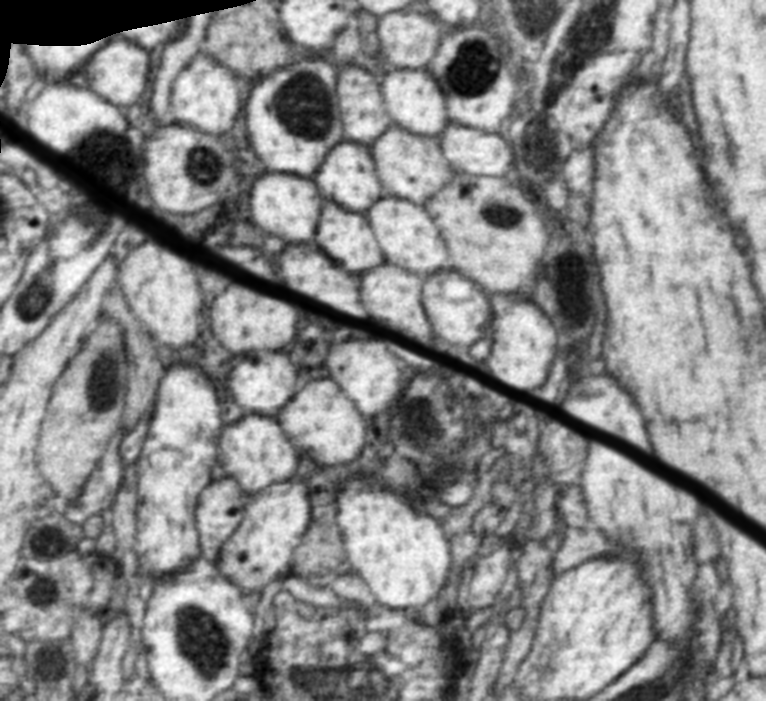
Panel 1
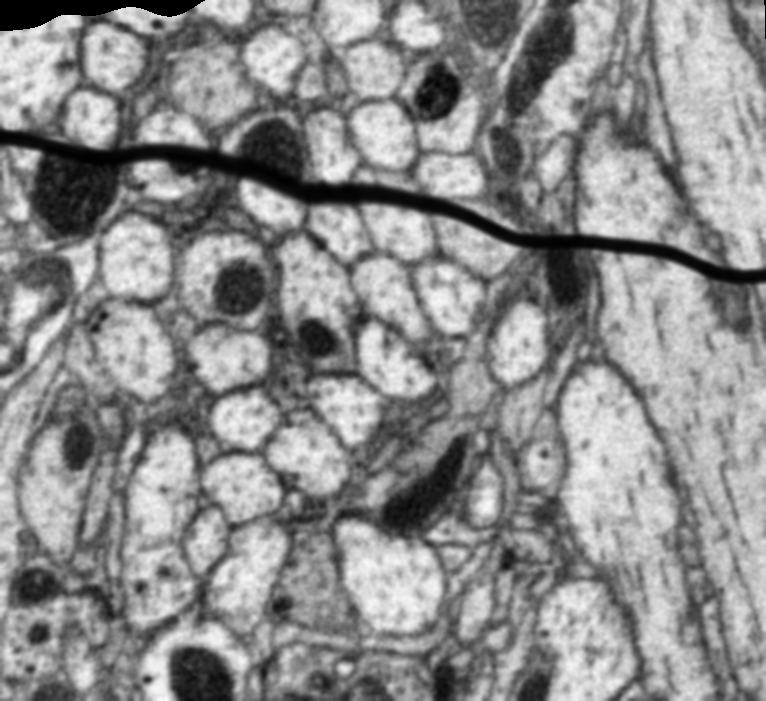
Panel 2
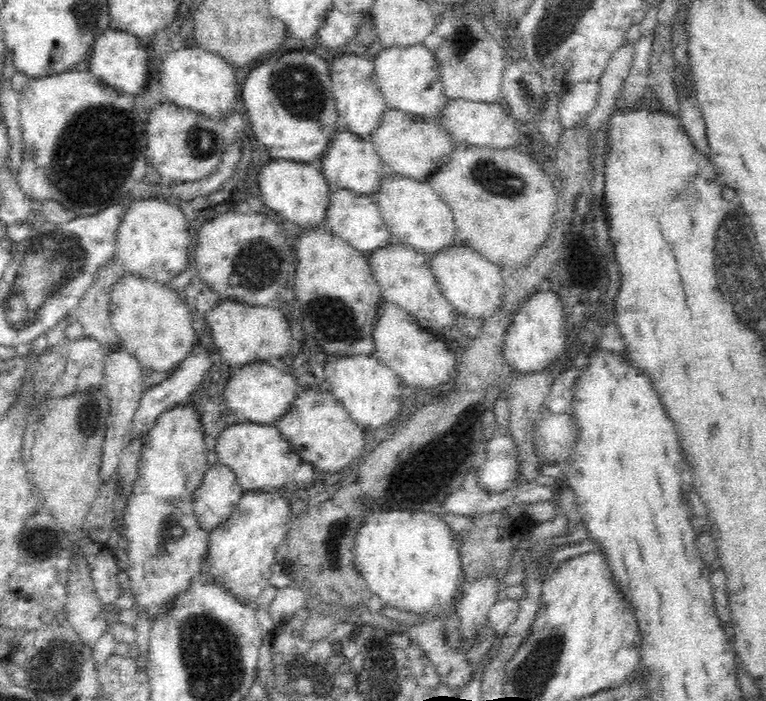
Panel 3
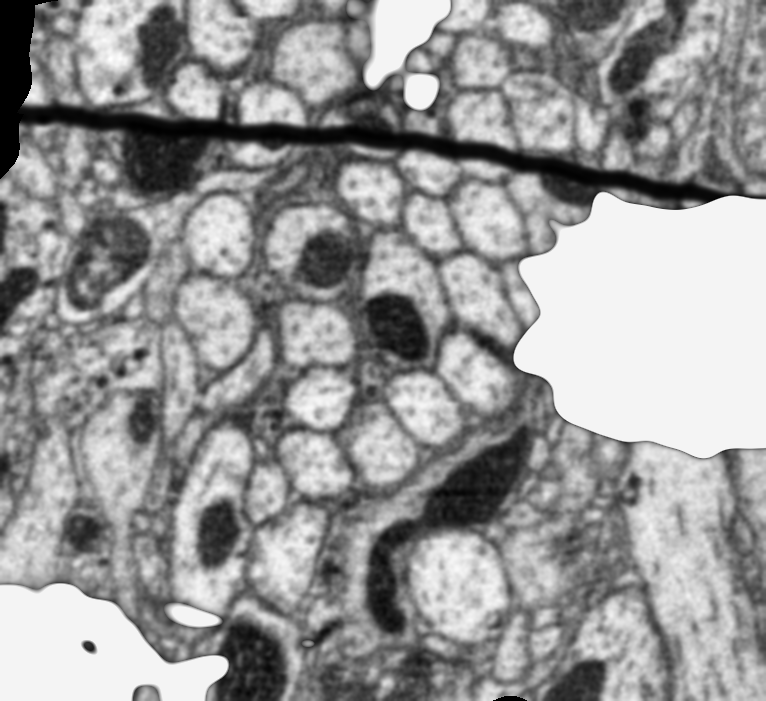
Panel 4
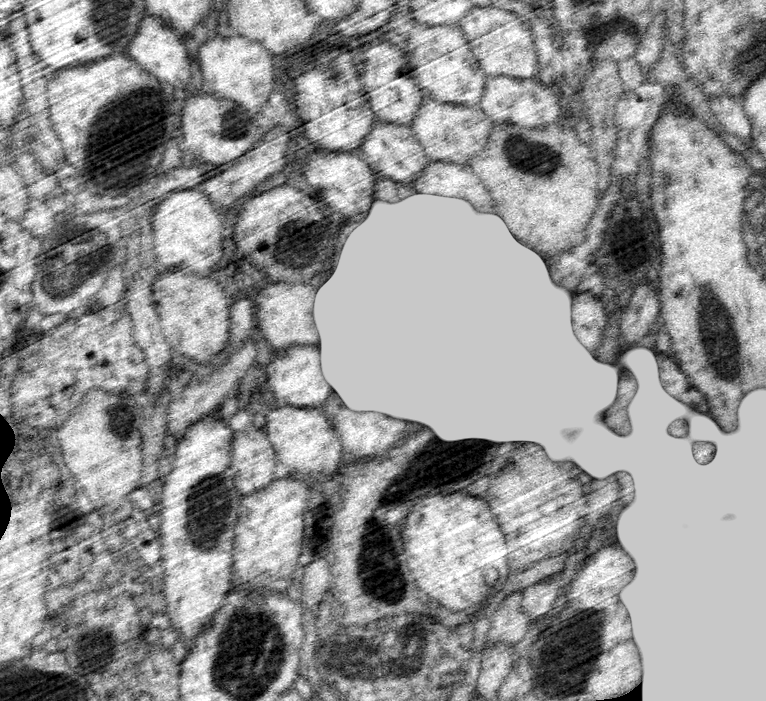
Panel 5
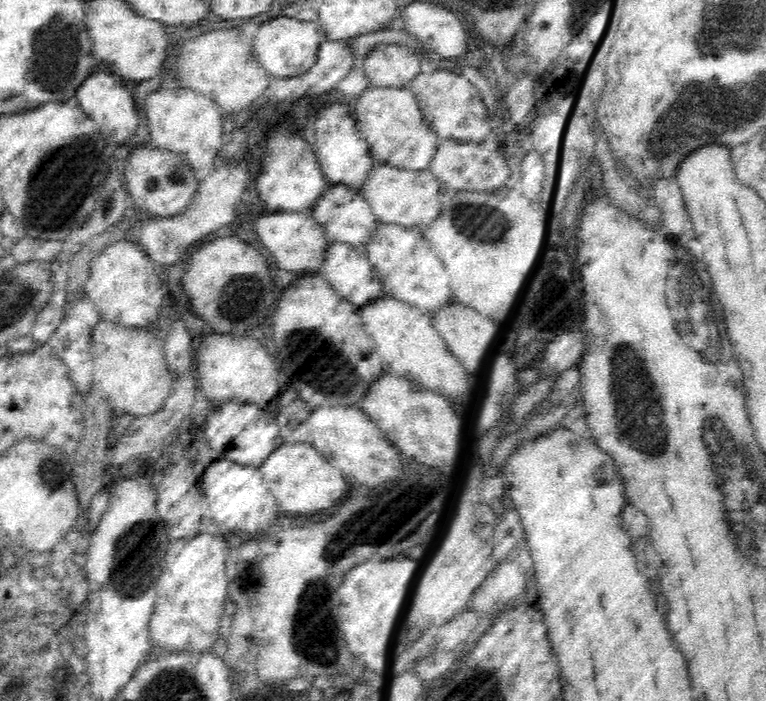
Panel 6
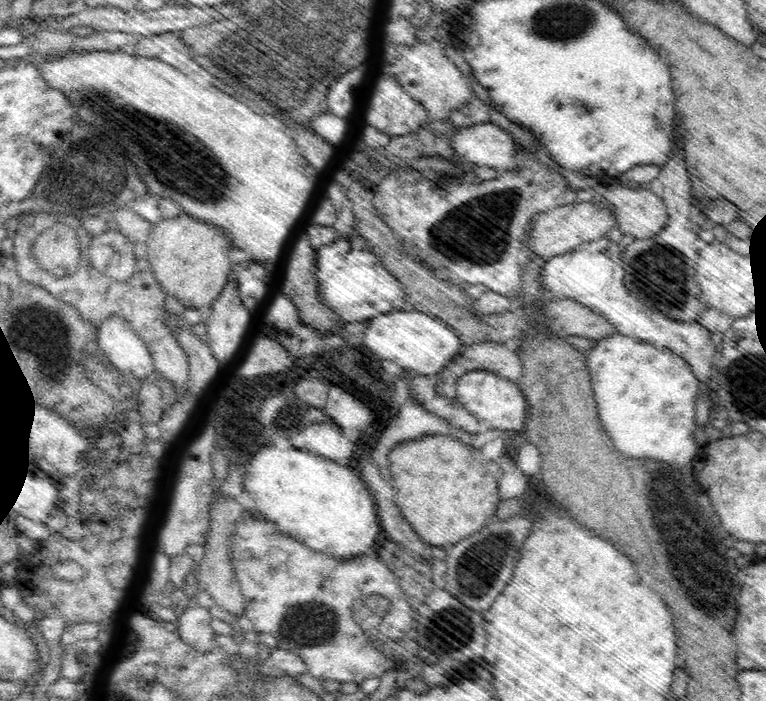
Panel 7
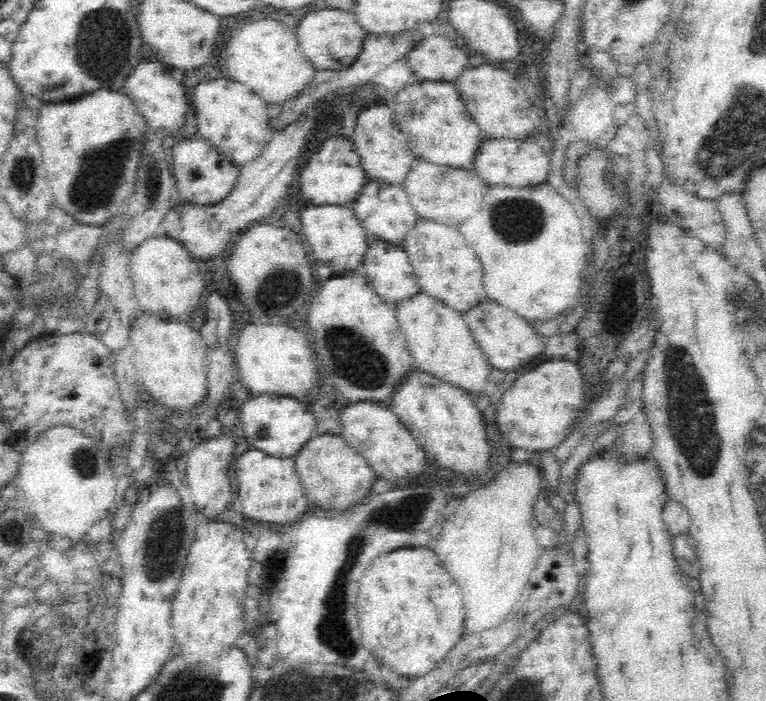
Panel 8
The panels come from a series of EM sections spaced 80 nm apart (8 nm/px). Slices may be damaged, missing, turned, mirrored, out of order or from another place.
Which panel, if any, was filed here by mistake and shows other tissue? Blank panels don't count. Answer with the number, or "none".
7

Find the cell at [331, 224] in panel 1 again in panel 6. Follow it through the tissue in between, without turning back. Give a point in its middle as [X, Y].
[353, 277]

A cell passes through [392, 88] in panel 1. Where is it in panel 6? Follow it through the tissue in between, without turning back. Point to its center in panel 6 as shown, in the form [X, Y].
[397, 133]

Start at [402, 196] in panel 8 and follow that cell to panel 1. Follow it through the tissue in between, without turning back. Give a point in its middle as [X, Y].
[347, 176]

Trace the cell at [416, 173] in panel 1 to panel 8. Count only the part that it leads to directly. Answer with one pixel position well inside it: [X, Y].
[449, 196]

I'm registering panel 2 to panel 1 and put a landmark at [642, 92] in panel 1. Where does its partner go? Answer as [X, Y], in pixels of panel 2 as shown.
[607, 98]

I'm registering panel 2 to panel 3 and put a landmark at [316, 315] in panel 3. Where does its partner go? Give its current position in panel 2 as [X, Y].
[302, 339]

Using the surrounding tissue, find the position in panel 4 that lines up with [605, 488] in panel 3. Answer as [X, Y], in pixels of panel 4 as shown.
[655, 514]

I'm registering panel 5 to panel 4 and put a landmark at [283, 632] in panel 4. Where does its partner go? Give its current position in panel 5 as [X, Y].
[281, 602]

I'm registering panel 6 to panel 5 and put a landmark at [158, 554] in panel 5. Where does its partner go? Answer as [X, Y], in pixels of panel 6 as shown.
[82, 599]

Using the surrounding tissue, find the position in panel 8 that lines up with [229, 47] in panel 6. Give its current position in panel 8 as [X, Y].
[272, 34]

